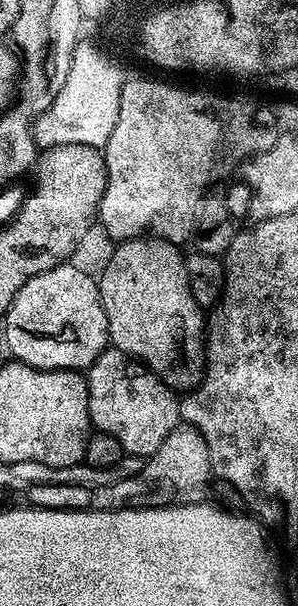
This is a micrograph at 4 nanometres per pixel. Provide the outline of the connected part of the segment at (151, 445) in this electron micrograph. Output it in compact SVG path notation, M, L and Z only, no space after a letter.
M113 346L100 353L85 373L90 423L120 442L123 453L149 458L180 423L179 397L145 364Z

